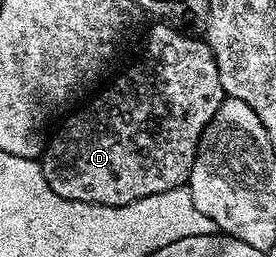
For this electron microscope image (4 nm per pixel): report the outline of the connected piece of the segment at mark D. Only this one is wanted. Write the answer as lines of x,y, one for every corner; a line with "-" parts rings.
157,22
153,25
155,25
153,31
150,32
149,39
145,42
145,51
141,54
142,60
149,62
149,66
133,66
126,74
119,75
98,98
91,99
92,97
90,97
84,103
86,106
82,110
74,109
64,119
66,122
54,134
52,131
51,137
46,141
45,151
43,151
39,159
41,171
51,188
51,192
55,192
67,200
91,202
95,206
123,206
126,202
135,201
136,198
155,196
159,192
174,190
175,187
185,186
188,183
189,173
195,164
199,140
203,136
207,124
211,124
215,112
219,112
219,104
225,102
227,95
223,84
219,80
219,64
216,63
216,58
204,37
197,36
197,38
192,38
191,35
185,34
189,32
182,32
180,29
174,28
170,23
166,22

